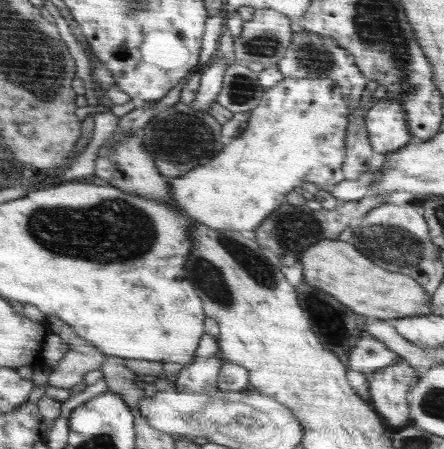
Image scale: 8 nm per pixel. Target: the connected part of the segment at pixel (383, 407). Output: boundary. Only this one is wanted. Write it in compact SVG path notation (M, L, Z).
M399 359L395 365L375 371L373 380L368 383L375 409L392 429L401 429L401 425L405 425L409 419L408 397L413 379L415 368Z

